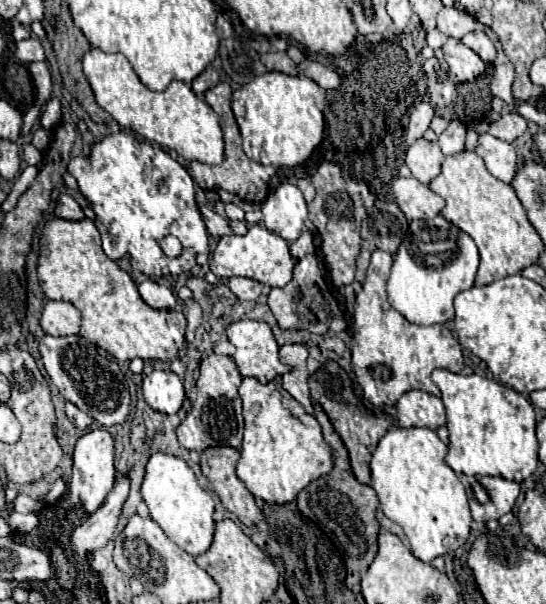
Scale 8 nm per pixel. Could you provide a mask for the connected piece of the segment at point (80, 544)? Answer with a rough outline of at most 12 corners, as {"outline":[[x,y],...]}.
{"outline":[[118,473],[106,503],[74,529],[82,559],[112,539],[128,497],[130,477]]}

